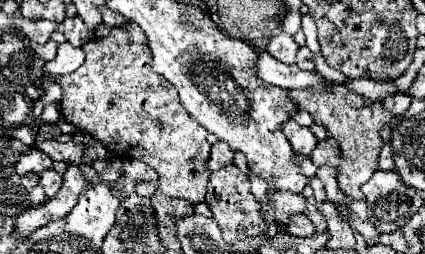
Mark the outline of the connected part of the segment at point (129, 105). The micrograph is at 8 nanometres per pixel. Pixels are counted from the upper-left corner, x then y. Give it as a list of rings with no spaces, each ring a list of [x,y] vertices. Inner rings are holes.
[[[128,21],[122,29],[110,29],[108,37],[84,43],[82,51],[86,53],[86,61],[74,73],[62,77],[43,75],[43,81],[51,79],[62,87],[62,117],[104,143],[112,157],[136,157],[154,167],[160,180],[160,193],[202,203],[212,173],[208,169],[210,143],[206,141],[206,131],[180,105],[178,91],[150,69],[152,53],[142,27]]]

